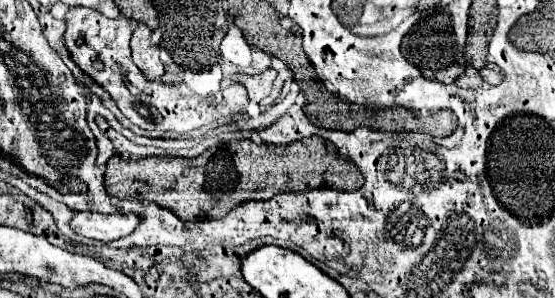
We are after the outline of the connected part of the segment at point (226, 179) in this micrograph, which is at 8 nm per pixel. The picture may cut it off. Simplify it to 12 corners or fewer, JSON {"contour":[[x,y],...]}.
{"contour":[[309,137],[193,159],[111,157],[105,191],[221,219],[245,201],[363,175]]}

